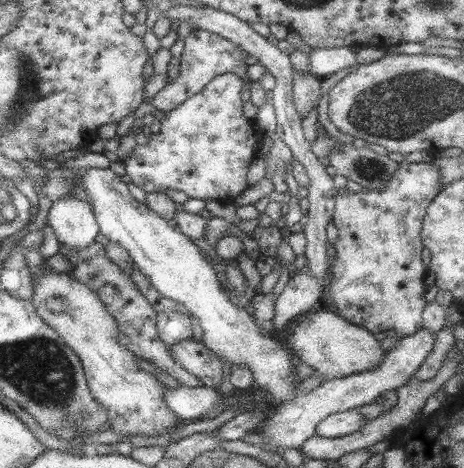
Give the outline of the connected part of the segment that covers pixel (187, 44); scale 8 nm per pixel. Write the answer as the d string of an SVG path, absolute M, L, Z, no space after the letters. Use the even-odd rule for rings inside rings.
M192 30L191 33L183 39L183 48L179 57L179 70L177 77L168 85L166 84L151 99L151 104L156 110L166 113L173 110L177 105L187 100L189 96L197 94L213 77L223 73L233 73L242 80L241 100L249 100L249 86L251 80L247 78L244 58L247 52L243 52L237 44L225 40L220 35L203 30Z

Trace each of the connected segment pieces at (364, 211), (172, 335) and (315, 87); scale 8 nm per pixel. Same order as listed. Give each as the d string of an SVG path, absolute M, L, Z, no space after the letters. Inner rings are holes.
M406 161L398 164L389 183L381 189L349 192L346 188L338 190L335 196L331 222L337 229L337 241L334 242L336 258L331 260L332 276L326 282L321 306L331 305L337 309L337 315L351 324L360 325L370 333L385 333L393 330L396 337L411 336L422 328L422 312L426 301L423 283L428 268L423 265L420 254L422 242L421 225L427 205L441 191L439 170L432 163L413 163Z
M173 310L156 313L155 328L157 336L167 347L181 340L189 339L193 332L191 319L183 313Z
M293 70L292 103L299 118L305 118L321 96L321 79L311 73L297 73Z

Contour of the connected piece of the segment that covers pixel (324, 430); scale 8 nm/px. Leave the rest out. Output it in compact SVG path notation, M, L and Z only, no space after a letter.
M358 409L331 414L323 418L315 428L314 435L324 438L338 438L359 431L364 419Z

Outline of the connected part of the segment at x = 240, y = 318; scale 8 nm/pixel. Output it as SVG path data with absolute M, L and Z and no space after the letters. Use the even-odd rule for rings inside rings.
M87 168L79 171L79 177L91 201L98 233L105 236L108 242L124 248L134 266L139 268L143 276L147 276L151 286L163 298L175 300L188 314L197 318L203 332L203 346L223 363L231 364L231 368L245 368L252 375L252 388L266 397L270 407L275 408L293 398L302 380L296 376L289 352L273 339L271 333L261 333L244 307L239 308L231 302L221 287L223 280L219 270L203 259L192 239L170 226L145 203L135 201L121 177L108 168Z

